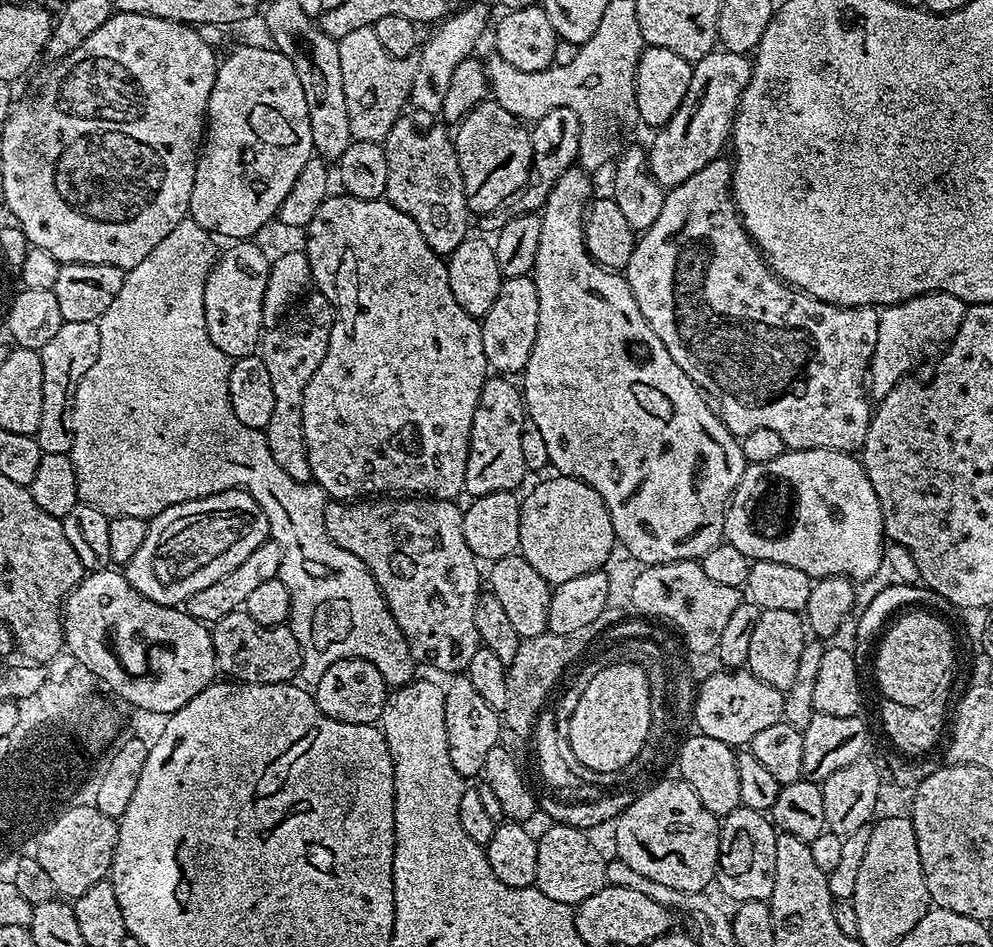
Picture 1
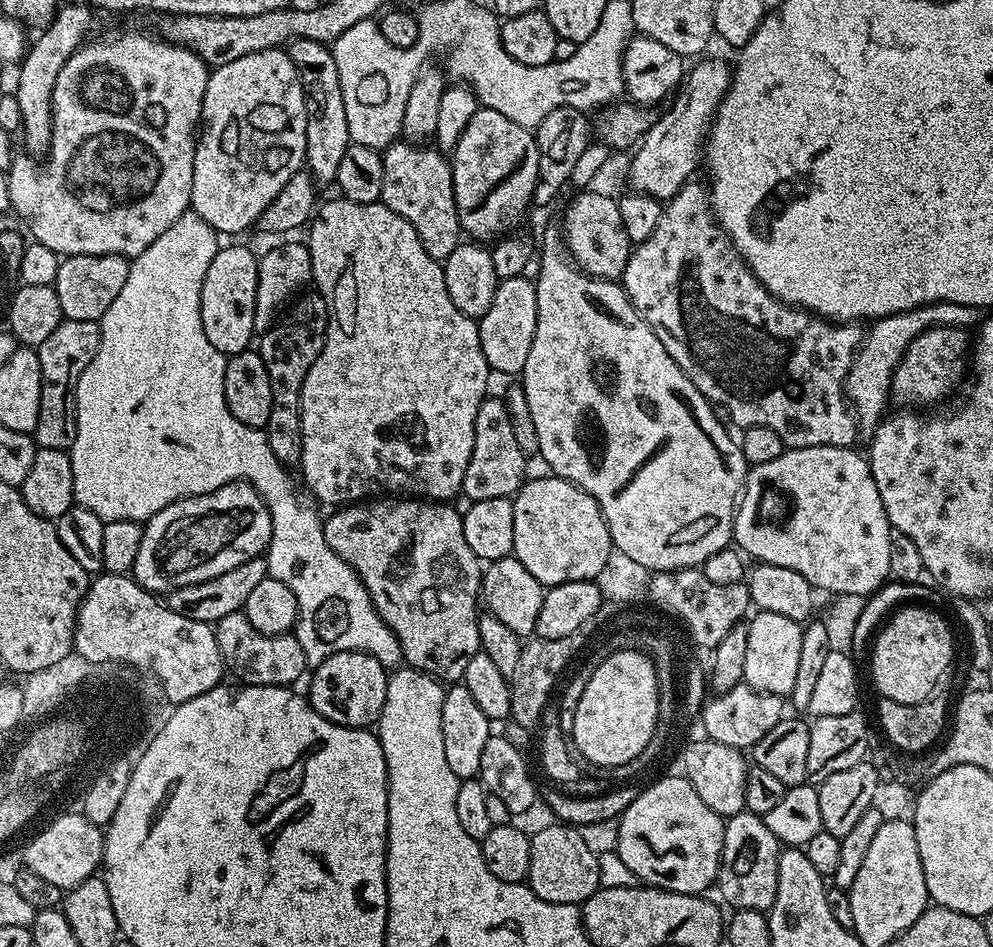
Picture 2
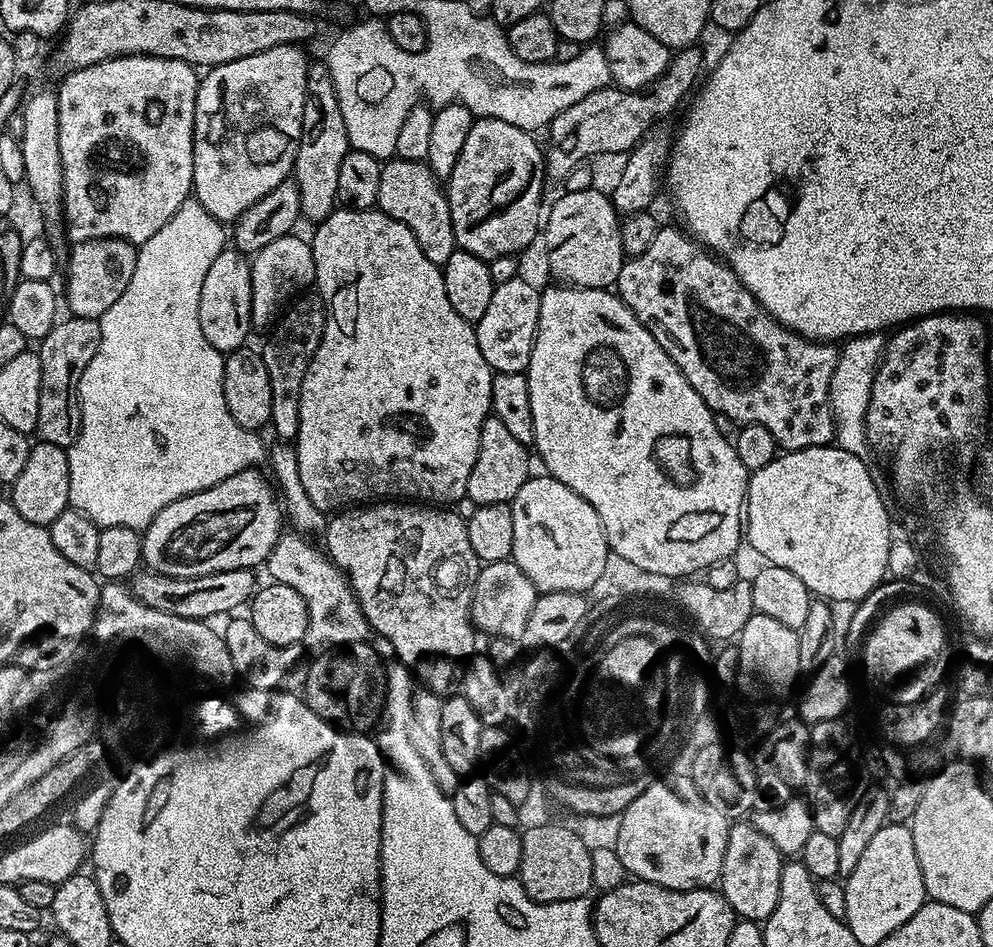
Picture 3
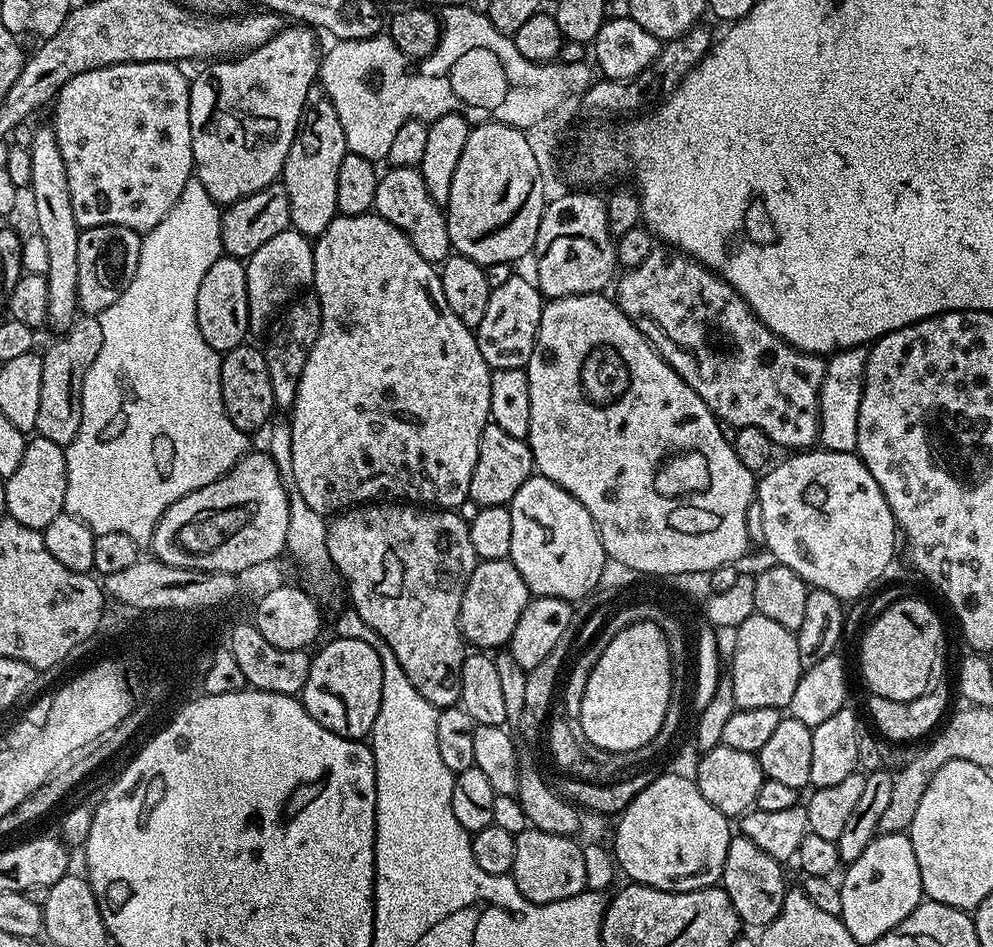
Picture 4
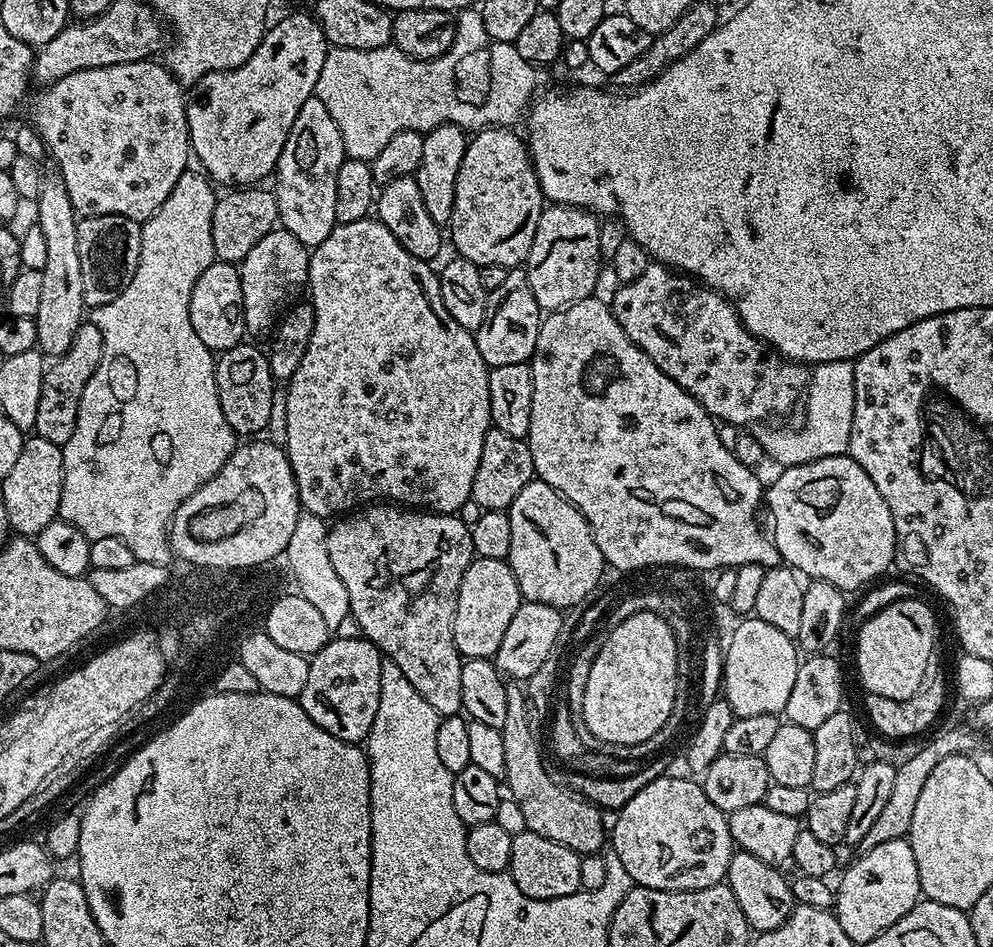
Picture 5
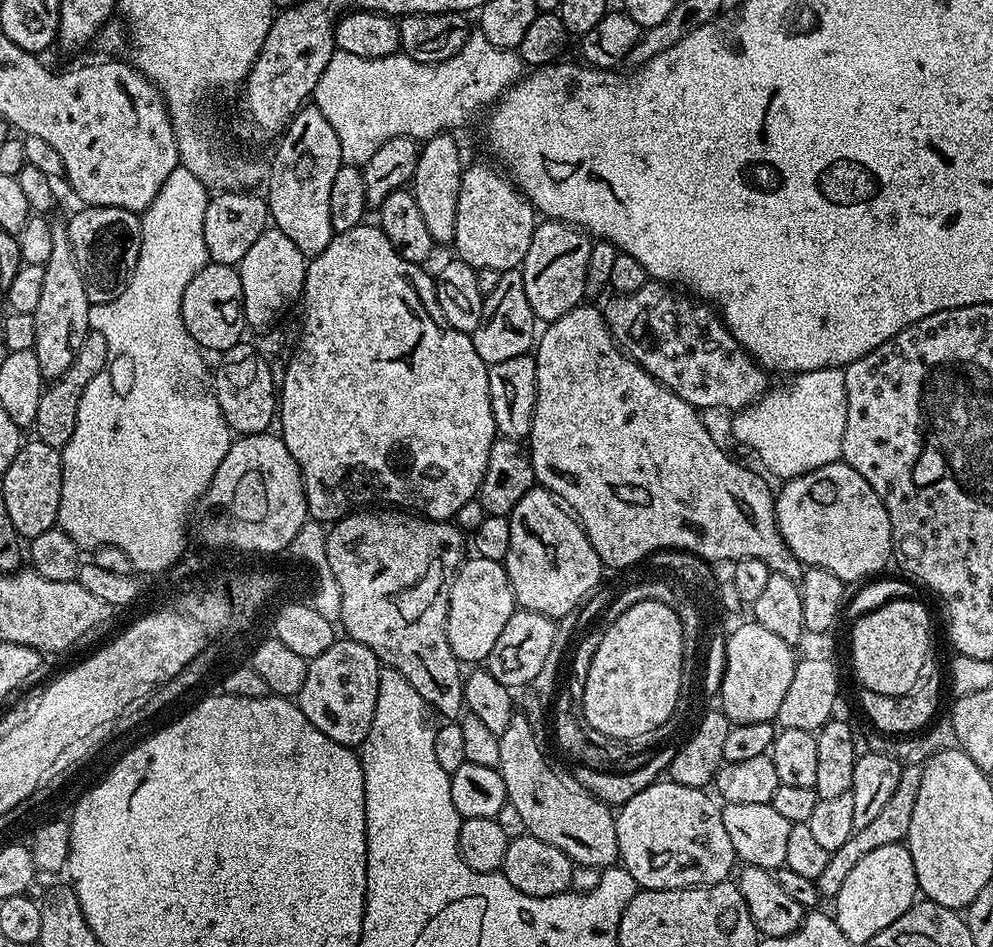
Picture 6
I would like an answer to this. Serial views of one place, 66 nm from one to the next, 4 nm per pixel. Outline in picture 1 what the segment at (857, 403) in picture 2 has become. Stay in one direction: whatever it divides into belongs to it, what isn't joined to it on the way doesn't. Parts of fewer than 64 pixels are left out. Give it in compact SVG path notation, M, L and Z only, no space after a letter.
M927 292L901 304L889 304L879 309L878 342L874 346L872 361L868 367L870 396L879 402L894 390L898 381L905 379L912 368L912 363L920 356L923 348L931 344L943 345L958 334L958 326L962 326L964 317L964 301L954 298L954 294L945 292Z

